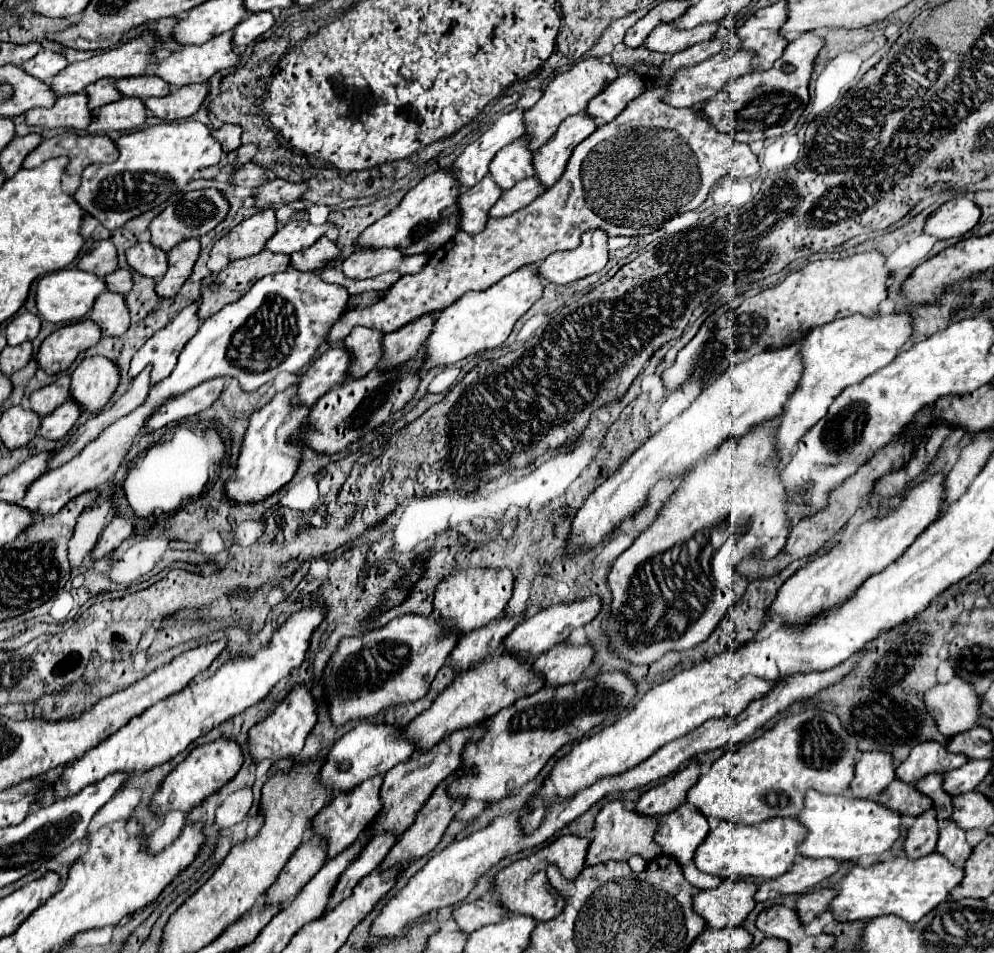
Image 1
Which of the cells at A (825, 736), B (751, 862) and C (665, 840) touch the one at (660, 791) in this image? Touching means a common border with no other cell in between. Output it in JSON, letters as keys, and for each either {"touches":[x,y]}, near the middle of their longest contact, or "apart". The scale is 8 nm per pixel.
{"A":{"touches":[692,786]},"B":"apart","C":{"touches":[675,809]}}

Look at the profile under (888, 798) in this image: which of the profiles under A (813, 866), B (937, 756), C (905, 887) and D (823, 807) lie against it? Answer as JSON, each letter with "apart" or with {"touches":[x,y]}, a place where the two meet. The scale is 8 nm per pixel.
{"A":"apart","B":{"touches":[904,781]},"C":"apart","D":{"touches":[890,807]}}

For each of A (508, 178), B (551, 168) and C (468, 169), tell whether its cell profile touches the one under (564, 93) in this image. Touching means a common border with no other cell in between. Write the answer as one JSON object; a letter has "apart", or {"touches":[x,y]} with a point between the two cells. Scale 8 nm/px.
{"A":{"touches":[529,142]},"B":{"touches":[558,128]},"C":{"touches":[524,122]}}

